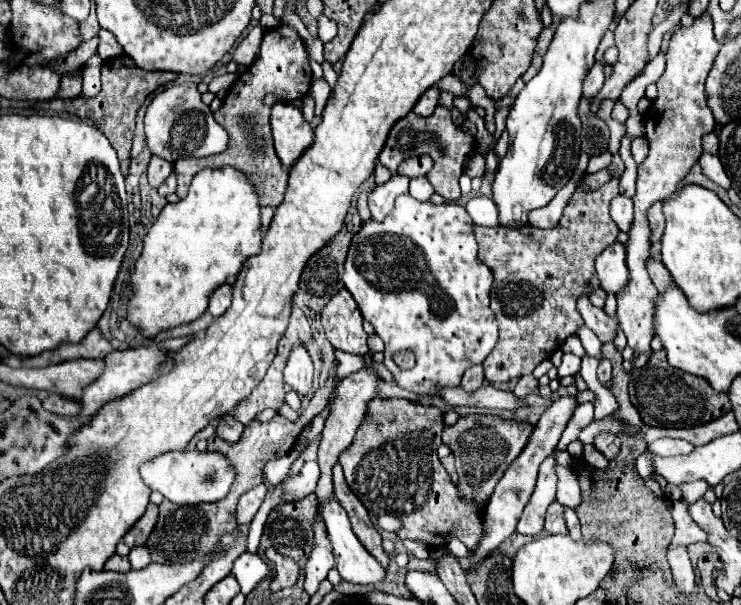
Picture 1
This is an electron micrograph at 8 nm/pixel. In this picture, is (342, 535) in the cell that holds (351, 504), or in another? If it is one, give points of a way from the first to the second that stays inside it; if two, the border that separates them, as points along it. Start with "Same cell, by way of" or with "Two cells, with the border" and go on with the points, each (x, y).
Two cells, with the border (334, 496), (339, 501), (340, 506), (343, 506), (343, 509), (347, 512), (356, 538), (359, 538), (359, 541), (367, 548), (367, 551), (386, 568)

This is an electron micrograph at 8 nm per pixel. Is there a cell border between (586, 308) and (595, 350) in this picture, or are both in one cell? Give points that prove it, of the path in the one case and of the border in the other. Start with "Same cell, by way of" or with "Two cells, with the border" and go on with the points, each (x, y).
Two cells, with the border (584, 324), (602, 341), (602, 344)

